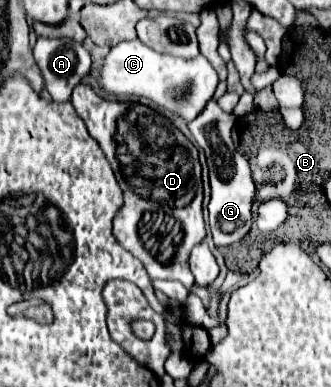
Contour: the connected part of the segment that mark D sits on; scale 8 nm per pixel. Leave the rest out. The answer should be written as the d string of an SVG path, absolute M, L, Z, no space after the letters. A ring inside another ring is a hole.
M78 85L70 103L86 123L90 137L104 151L124 193L124 205L114 217L116 241L144 263L152 279L176 279L182 285L192 287L194 277L188 267L188 255L192 247L206 237L202 219L202 177L198 149L158 113L142 107L134 111L134 107L128 103L106 101L98 97L88 85ZM144 115L150 115L150 121L146 119L142 123L138 119ZM148 125L160 127L156 133L142 135Z

